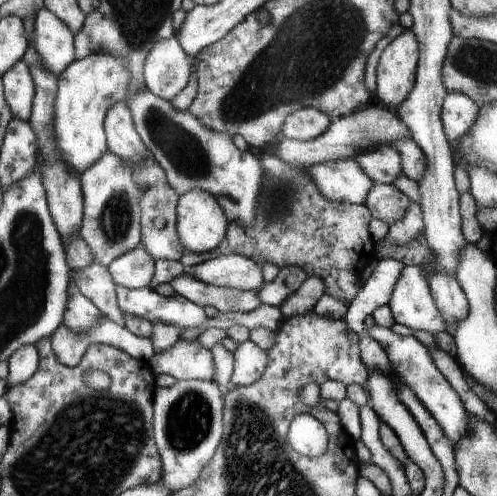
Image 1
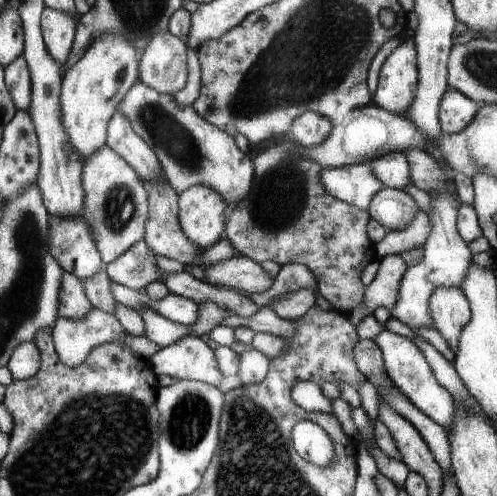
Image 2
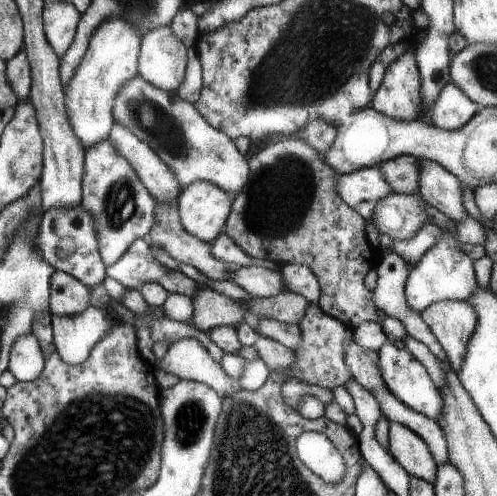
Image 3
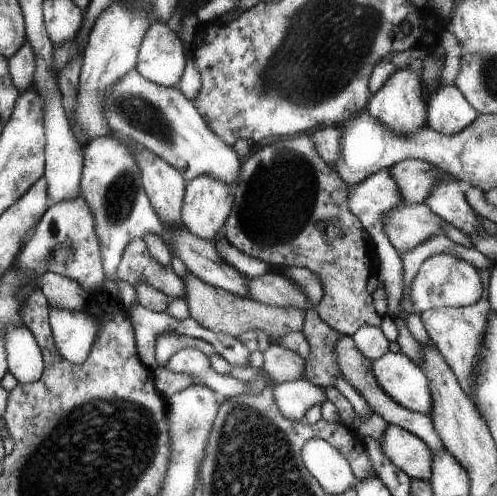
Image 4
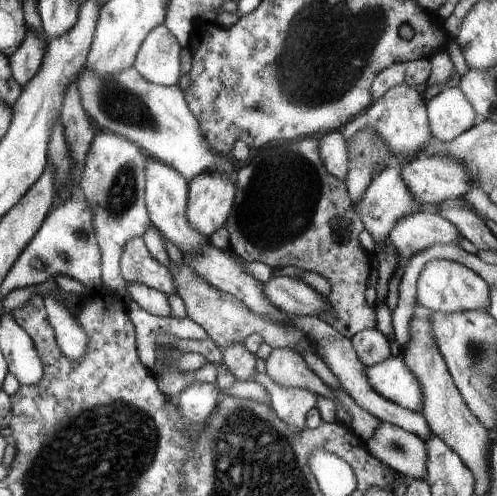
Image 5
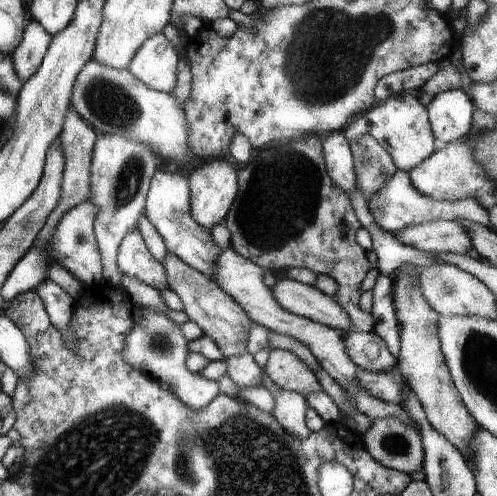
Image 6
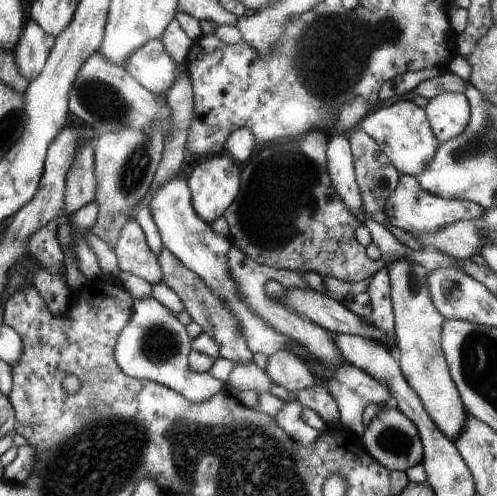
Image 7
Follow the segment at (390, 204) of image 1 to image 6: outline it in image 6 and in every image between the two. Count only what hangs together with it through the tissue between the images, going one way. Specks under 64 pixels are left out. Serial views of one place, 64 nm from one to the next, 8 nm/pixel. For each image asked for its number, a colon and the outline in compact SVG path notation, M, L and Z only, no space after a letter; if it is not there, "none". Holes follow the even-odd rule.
2: M381 188L371 198L367 212L371 220L379 222L387 232L399 232L413 222L419 208L415 206L415 200L403 190Z
3: M393 192L373 210L373 224L377 232L389 236L391 240L399 238L399 242L415 236L427 222L429 220L419 198L407 198Z
4: M401 204L383 216L383 232L399 256L417 244L443 234L443 218L425 204Z
5: M413 212L401 218L389 232L389 240L393 242L401 264L409 260L409 256L423 252L435 244L459 248L459 238L461 234L457 226L441 216L425 212Z
6: M429 222L413 224L393 234L403 246L413 246L431 254L459 254L465 256L473 244L467 236L467 228L459 222Z

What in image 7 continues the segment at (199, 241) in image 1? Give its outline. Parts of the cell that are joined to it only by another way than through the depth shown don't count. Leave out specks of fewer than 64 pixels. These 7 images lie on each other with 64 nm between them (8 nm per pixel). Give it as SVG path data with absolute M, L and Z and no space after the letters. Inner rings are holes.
M213 154L209 158L205 158L203 162L199 162L187 178L187 186L191 190L191 202L193 202L193 210L195 214L205 220L207 224L211 224L213 220L217 220L219 216L223 216L223 212L233 204L233 200L239 196L239 188L241 188L241 172L237 168L237 162L233 162L229 158L229 154Z

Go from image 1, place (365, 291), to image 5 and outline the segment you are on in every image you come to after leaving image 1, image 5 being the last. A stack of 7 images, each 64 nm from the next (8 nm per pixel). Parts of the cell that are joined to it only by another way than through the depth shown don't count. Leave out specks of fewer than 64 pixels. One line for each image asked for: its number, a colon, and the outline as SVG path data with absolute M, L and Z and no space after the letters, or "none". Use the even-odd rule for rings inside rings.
2: M399 254L379 256L379 270L373 278L373 282L365 288L365 296L359 308L355 308L351 314L347 314L349 322L357 328L357 324L377 308L393 310L397 298L399 298L399 282L409 266L403 262Z
3: M379 234L379 246L377 246L377 248L381 250L381 252L377 252L377 254L379 254L379 260L377 260L377 266L375 266L375 268L377 268L377 286L375 286L375 290L371 292L371 294L373 294L373 304L375 304L375 308L381 310L385 316L397 318L397 320L403 324L407 336L411 336L411 338L419 340L421 344L425 344L427 350L429 350L439 362L447 362L447 356L445 356L443 348L439 346L439 342L437 342L435 336L431 334L429 326L423 322L421 314L415 314L415 312L407 306L407 302L405 302L405 282L407 282L407 276L409 276L409 266L407 266L407 262L405 262L399 254L393 254L393 250L391 250L391 238L385 236L385 234Z
4: M383 168L383 170L375 172L375 174L371 174L371 176L365 178L361 184L351 186L349 192L347 192L349 210L351 210L355 216L361 218L361 224L363 224L365 232L369 234L369 240L371 240L371 246L373 246L373 254L375 254L375 262L377 262L377 266L375 266L375 276L377 276L379 284L383 284L383 288L385 288L385 298L387 298L387 310L385 310L385 314L389 314L391 318L393 318L393 316L403 318L405 324L407 324L407 328L409 328L409 332L411 332L411 336L413 336L421 346L425 346L425 344L433 346L433 342L431 342L431 338L429 338L429 334L427 334L427 330L425 330L425 326L423 326L421 316L415 314L415 312L413 312L413 314L403 312L403 306L401 306L401 298L403 298L403 262L401 262L401 256L397 254L397 250L393 248L393 244L389 242L389 238L387 238L385 232L383 232L383 216L385 216L387 212L399 208L403 202L405 202L405 200L401 198L401 192L399 192L399 186L397 186L397 182L395 182L395 178L393 178L393 174L391 174L391 168Z
5: M401 166L383 168L383 170L379 172L379 176L373 178L373 180L369 182L369 186L365 188L361 200L359 200L357 206L355 206L355 212L357 212L357 216L361 218L365 230L373 236L373 242L375 242L375 244L377 244L377 242L385 242L385 240L389 238L389 232L393 230L393 226L395 226L401 218L405 218L405 216L409 216L409 214L413 214L413 212L425 212L425 214L435 214L435 216L441 214L441 212L439 212L439 206L435 206L435 204L423 204L423 202L419 202L419 200L413 198L413 194L407 190L407 186L405 186L405 182L403 182L403 178L401 178Z

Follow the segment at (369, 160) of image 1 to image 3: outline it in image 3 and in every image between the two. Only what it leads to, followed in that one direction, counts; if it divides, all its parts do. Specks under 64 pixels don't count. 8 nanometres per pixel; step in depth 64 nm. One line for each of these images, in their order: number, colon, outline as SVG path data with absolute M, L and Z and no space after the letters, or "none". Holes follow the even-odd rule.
2: M391 152L377 160L369 160L365 166L371 166L371 170L375 172L375 178L379 178L383 188L403 190L407 184L411 184L409 162L407 162L405 154Z
3: M397 156L377 166L391 186L393 194L417 198L419 190L419 160L415 156Z

